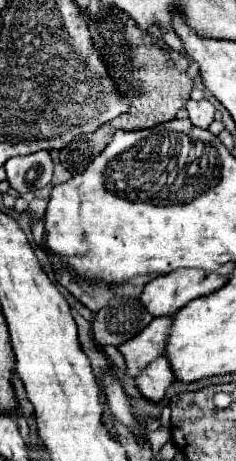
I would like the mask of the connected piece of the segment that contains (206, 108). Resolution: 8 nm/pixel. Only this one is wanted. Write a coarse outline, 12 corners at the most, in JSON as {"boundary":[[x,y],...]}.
{"boundary":[[189,100],[185,108],[197,128],[209,128],[215,108],[207,100]]}

